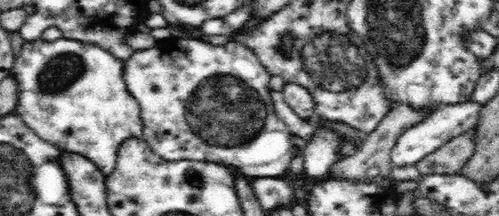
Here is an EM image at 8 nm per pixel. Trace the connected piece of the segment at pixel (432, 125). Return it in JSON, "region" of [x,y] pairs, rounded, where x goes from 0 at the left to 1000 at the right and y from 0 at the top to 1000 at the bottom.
{"region":[[[946,463],[872,500],[850,556],[830,574],[800,630],[782,694],[786,769],[820,769],[884,685],[894,657],[956,583],[968,481]]]}

